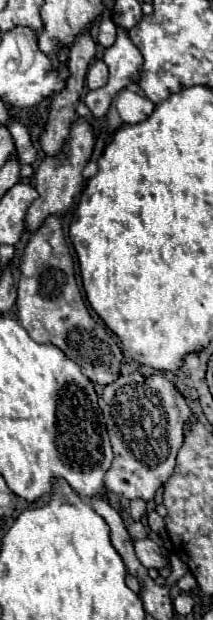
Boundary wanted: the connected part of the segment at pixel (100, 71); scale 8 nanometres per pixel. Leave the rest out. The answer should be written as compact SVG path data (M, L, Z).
M95 61L87 71L87 87L99 89L107 83L107 65L103 61Z

